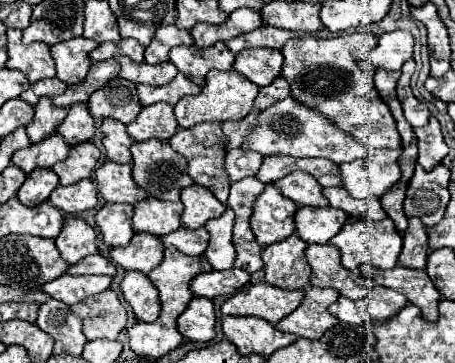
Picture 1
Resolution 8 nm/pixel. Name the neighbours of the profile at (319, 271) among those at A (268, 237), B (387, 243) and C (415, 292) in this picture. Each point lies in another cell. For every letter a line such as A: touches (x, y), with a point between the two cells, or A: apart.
A: apart
B: touches (340, 257)
C: touches (365, 276)

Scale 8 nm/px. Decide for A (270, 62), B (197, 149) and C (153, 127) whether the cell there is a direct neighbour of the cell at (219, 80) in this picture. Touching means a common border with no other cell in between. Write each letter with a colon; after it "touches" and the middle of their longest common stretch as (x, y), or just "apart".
A: touches (246, 78)
B: touches (200, 123)
C: touches (175, 118)

